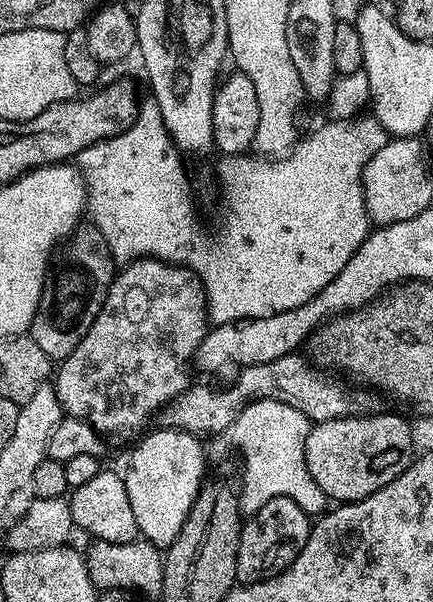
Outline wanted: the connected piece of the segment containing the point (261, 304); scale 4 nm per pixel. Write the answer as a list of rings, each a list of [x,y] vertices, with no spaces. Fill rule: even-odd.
[[[152,100],[141,103],[137,118],[126,130],[120,131],[116,136],[104,138],[84,148],[78,154],[76,165],[82,171],[82,179],[86,181],[86,197],[88,199],[88,214],[92,217],[92,225],[108,240],[108,248],[112,252],[115,263],[125,264],[135,262],[137,258],[158,258],[162,262],[174,262],[178,266],[187,266],[192,273],[204,284],[206,293],[206,312],[209,321],[214,324],[224,322],[238,322],[241,318],[263,318],[276,316],[280,312],[288,312],[300,304],[316,297],[322,289],[352,260],[356,248],[366,239],[372,229],[372,223],[366,211],[366,201],[362,195],[362,169],[366,162],[372,160],[380,148],[388,141],[386,129],[378,123],[373,116],[357,116],[348,119],[326,120],[319,130],[314,130],[310,135],[303,137],[289,154],[281,158],[269,159],[265,156],[253,156],[249,153],[237,156],[226,156],[218,166],[218,182],[222,185],[222,223],[218,226],[218,238],[209,238],[202,234],[198,227],[198,218],[194,215],[194,198],[190,195],[190,178],[182,167],[183,155],[170,139],[170,133],[164,128],[164,120],[160,116],[160,108]]]

